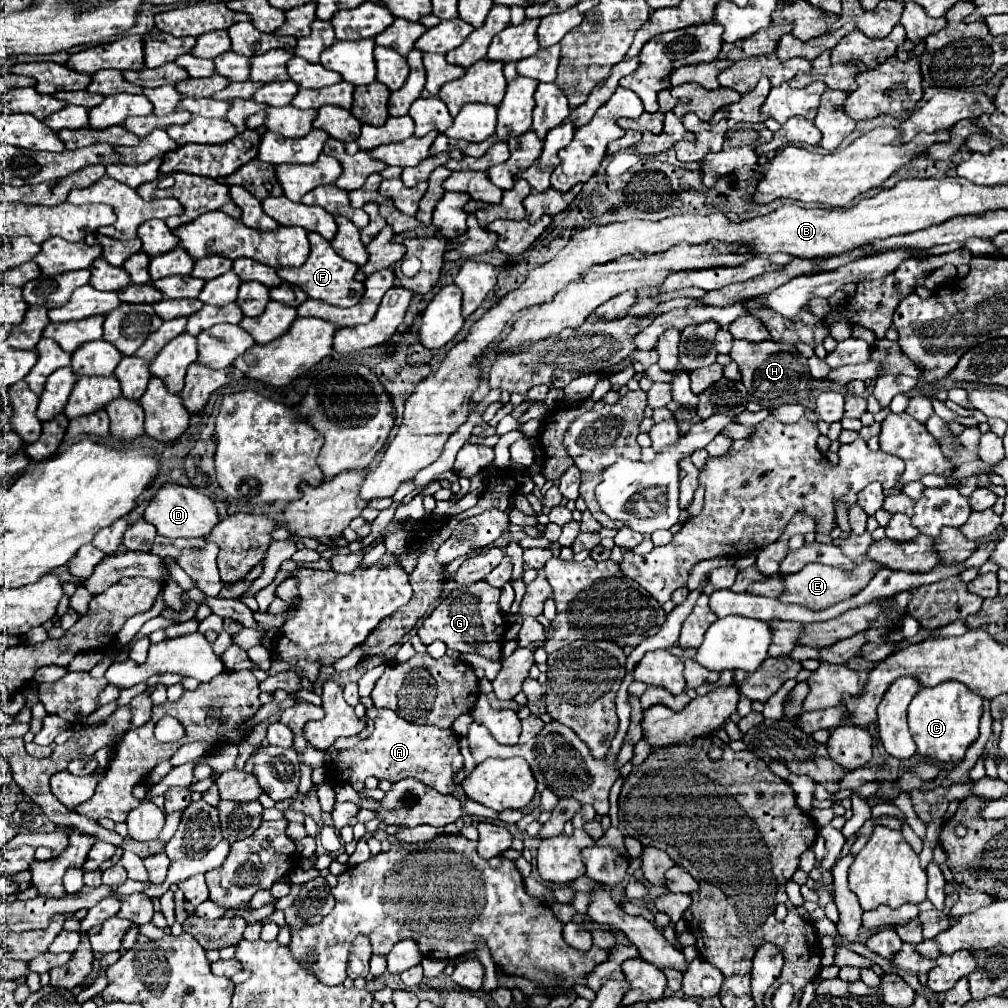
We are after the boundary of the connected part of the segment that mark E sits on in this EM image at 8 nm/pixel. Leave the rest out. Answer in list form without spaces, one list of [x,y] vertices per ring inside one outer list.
[[[866,555],[862,557],[862,563],[854,569],[854,573],[846,573],[846,571],[842,571],[838,567],[810,563],[798,573],[782,575],[784,577],[784,591],[782,591],[782,595],[778,599],[784,601],[784,603],[796,603],[796,605],[808,607],[812,611],[820,611],[820,609],[836,605],[836,603],[840,603],[844,599],[850,599],[852,595],[862,591],[864,585],[876,575],[878,569],[880,569],[880,565],[876,561],[870,561]]]

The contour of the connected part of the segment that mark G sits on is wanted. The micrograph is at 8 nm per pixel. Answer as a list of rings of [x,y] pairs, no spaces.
[[[486,581],[472,583],[468,587],[456,587],[418,627],[418,637],[430,645],[434,641],[444,641],[450,649],[460,653],[476,653],[486,659],[502,659],[500,645],[508,629],[506,615],[498,609],[500,589],[490,587]]]

